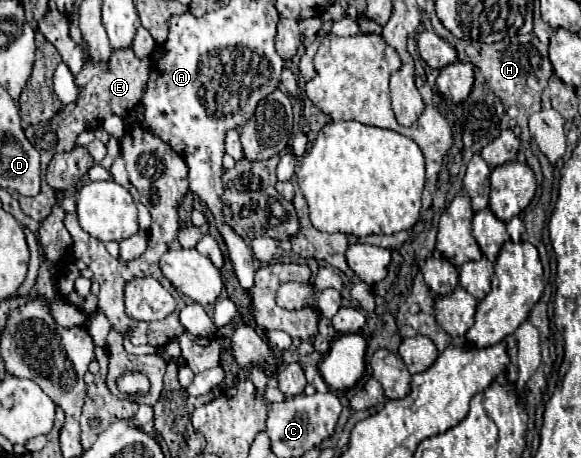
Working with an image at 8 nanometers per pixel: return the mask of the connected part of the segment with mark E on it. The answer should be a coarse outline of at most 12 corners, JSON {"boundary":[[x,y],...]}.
{"boundary":[[114,51],[108,67],[86,59],[74,103],[30,125],[42,173],[76,137],[122,117],[144,95],[150,59]]}

